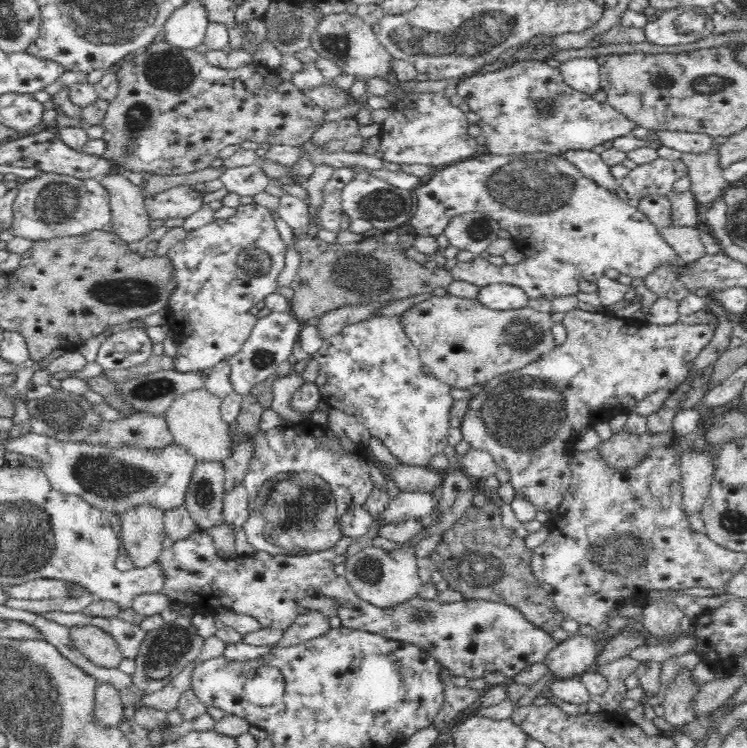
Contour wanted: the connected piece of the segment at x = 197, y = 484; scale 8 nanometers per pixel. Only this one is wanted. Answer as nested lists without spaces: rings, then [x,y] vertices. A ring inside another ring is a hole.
[[[201,462],[195,466],[185,505],[198,527],[210,530],[225,522],[224,481],[225,470],[222,463]]]

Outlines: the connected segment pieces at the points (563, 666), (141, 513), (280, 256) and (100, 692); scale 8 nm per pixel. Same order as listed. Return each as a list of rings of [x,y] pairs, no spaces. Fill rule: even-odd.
[[[578,631],[556,646],[543,662],[555,677],[573,679],[591,670],[599,656],[596,638],[584,636]]]
[[[142,505],[121,516],[119,535],[125,553],[132,559],[136,568],[156,563],[164,550],[162,543],[167,537],[164,513],[162,509]]]
[[[256,203],[245,206],[242,205],[237,208],[236,214],[234,214],[232,218],[226,218],[226,220],[214,218],[210,224],[206,224],[206,226],[202,226],[202,228],[198,228],[198,230],[188,232],[186,239],[174,245],[170,252],[168,252],[167,257],[171,259],[172,265],[175,266],[175,272],[172,274],[172,278],[174,278],[175,281],[175,289],[171,293],[167,310],[172,312],[172,316],[176,317],[172,318],[172,320],[182,328],[182,332],[176,332],[178,350],[175,355],[174,368],[178,370],[178,372],[196,372],[199,370],[207,372],[219,362],[229,360],[231,356],[234,356],[243,347],[256,321],[255,317],[249,316],[250,309],[258,302],[264,301],[270,294],[276,291],[277,278],[280,276],[280,272],[282,272],[285,265],[284,258],[287,249],[280,237],[280,232],[277,230],[276,221],[271,211],[264,208],[264,206],[258,206]]]
[[[102,684],[95,693],[95,723],[99,727],[118,727],[124,715],[119,691],[110,684]]]

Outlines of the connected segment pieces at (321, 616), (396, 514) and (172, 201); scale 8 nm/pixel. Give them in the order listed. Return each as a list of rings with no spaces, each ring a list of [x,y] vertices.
[[[310,611],[308,614],[300,615],[294,624],[283,632],[282,639],[275,647],[290,647],[308,642],[308,639],[324,635],[330,628],[328,613]]]
[[[401,492],[389,502],[388,508],[379,518],[376,518],[376,528],[382,524],[420,520],[420,518],[429,516],[438,507],[439,499],[432,492]]]
[[[187,185],[176,186],[145,198],[145,210],[152,221],[187,219],[199,211],[204,204],[197,188]]]

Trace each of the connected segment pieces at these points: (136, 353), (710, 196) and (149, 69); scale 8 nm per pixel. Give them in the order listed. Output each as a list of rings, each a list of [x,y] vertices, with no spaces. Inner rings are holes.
[[[127,327],[101,342],[95,362],[103,370],[125,369],[142,364],[152,355],[152,339],[144,328]]]
[[[711,148],[708,154],[683,154],[681,160],[689,171],[690,190],[698,204],[714,204],[723,198],[730,184],[724,179],[718,149]]]
[[[159,38],[146,49],[144,54],[136,56],[132,62],[124,62],[122,60],[122,68],[118,72],[119,91],[116,98],[109,102],[107,113],[101,125],[104,126],[103,139],[105,140],[106,149],[102,156],[110,161],[116,162],[118,173],[123,170],[134,171],[144,175],[168,175],[168,174],[189,174],[204,170],[211,167],[213,161],[218,159],[219,152],[230,146],[230,144],[242,144],[245,140],[264,144],[268,142],[271,145],[288,144],[302,147],[306,140],[310,140],[311,136],[325,123],[325,109],[318,106],[314,101],[310,100],[302,91],[298,90],[293,81],[283,80],[280,75],[276,74],[274,69],[269,69],[264,64],[253,62],[248,66],[241,66],[237,69],[223,69],[212,66],[207,61],[204,53],[197,52],[196,49],[181,49],[180,47],[168,44],[165,40]]]

